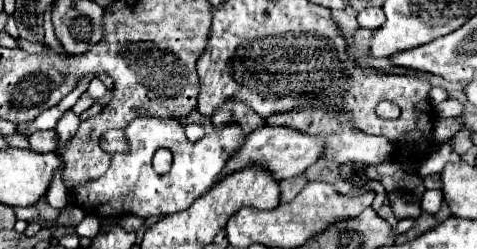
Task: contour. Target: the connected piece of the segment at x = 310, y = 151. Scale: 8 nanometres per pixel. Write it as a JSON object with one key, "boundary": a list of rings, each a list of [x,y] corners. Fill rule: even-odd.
{"boundary":[[[263,125],[261,129],[255,129],[253,133],[249,133],[247,141],[243,141],[243,145],[239,145],[239,153],[235,153],[235,157],[231,157],[231,161],[227,161],[227,169],[223,171],[223,175],[227,177],[231,173],[241,171],[243,167],[257,165],[257,167],[267,169],[273,175],[273,179],[283,181],[283,179],[301,175],[307,167],[311,167],[319,159],[321,153],[323,153],[323,141],[319,137],[303,135],[303,133],[297,133],[287,127],[265,127]]]}

